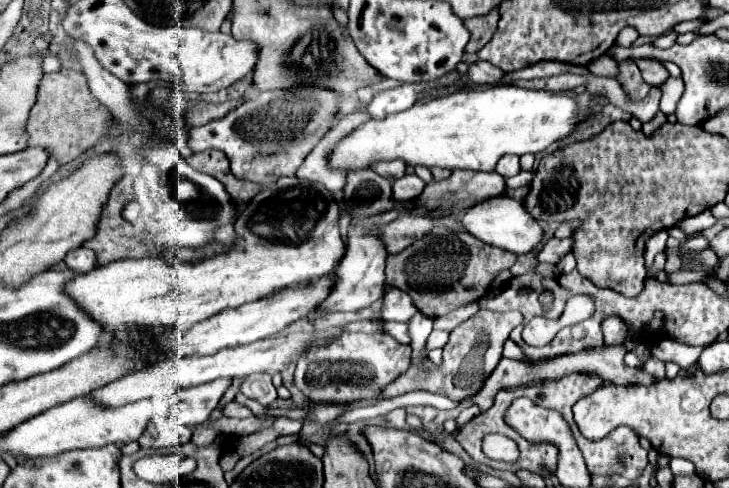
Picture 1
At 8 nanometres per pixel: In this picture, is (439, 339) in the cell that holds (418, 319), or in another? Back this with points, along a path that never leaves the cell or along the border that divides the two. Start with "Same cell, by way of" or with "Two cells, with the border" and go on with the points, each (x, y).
Two cells, with the border (426, 355), (423, 352), (424, 345), (426, 345), (426, 341), (428, 340), (428, 337), (430, 336), (430, 333), (433, 330)

